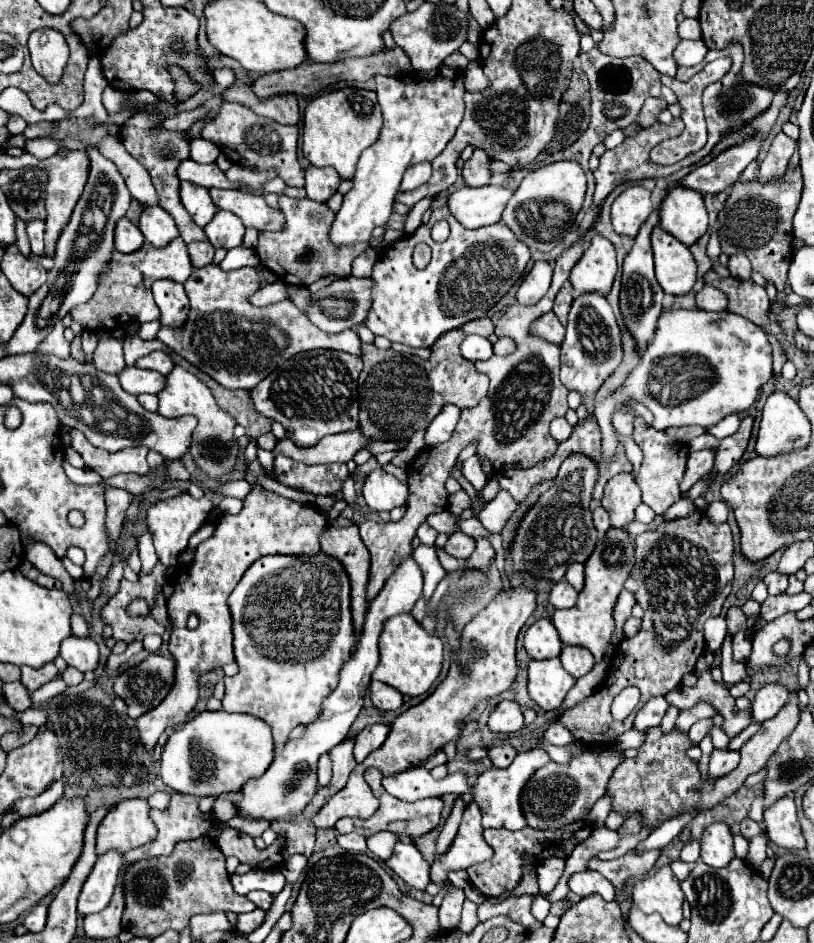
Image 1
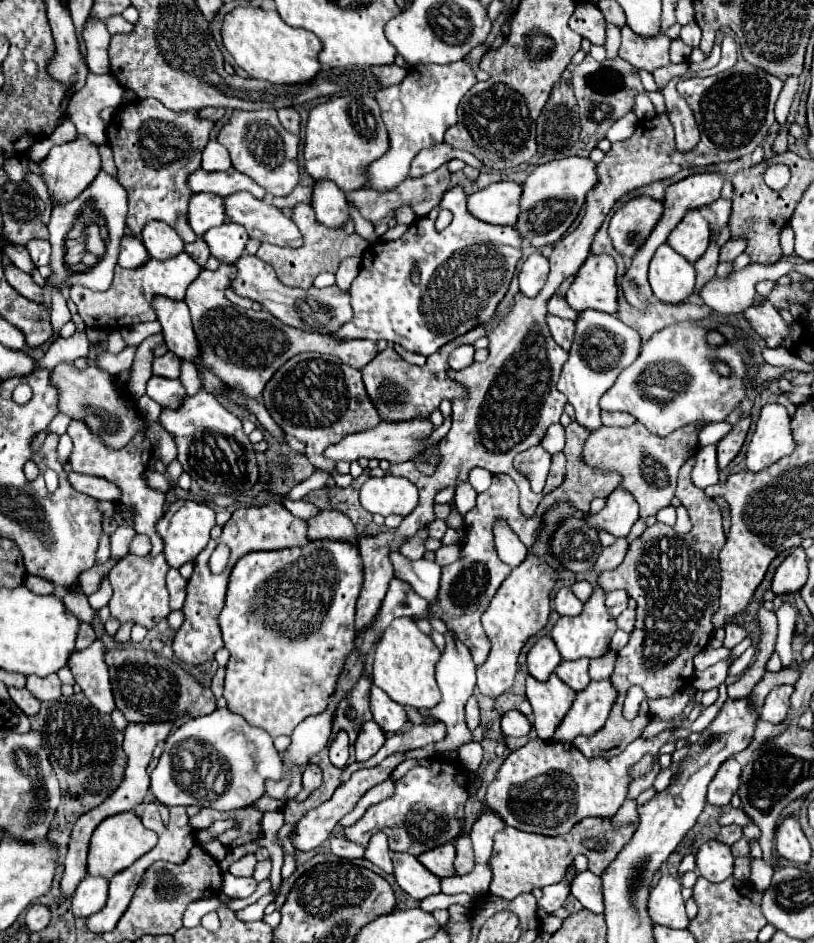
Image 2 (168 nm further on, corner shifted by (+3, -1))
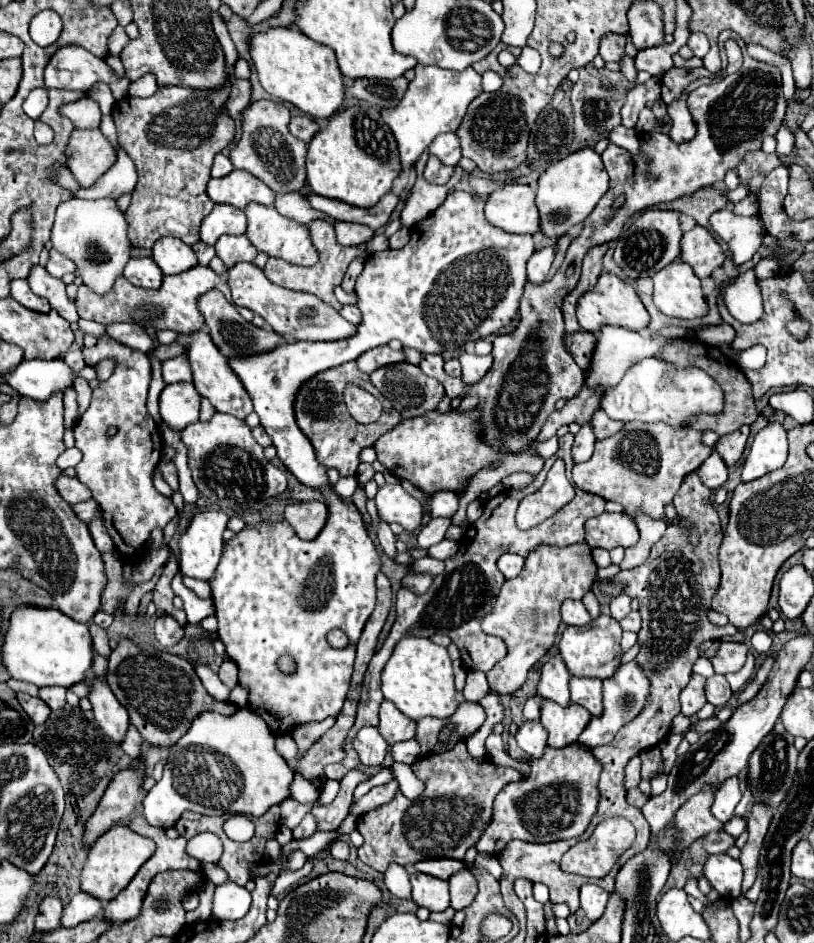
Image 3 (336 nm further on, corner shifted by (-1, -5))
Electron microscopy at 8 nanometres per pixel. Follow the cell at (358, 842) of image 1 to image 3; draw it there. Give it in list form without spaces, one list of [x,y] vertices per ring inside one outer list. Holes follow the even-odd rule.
[[[336,838],[332,842],[332,848],[330,848],[330,854],[338,860],[346,860],[348,858],[348,842],[346,838]]]

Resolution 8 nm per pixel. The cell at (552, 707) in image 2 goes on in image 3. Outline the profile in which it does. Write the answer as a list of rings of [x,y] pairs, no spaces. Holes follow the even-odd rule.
[[[542,700],[540,722],[548,732],[550,748],[564,748],[578,742],[578,736],[584,732],[590,718],[592,718],[590,712],[578,704],[562,708],[556,702]]]

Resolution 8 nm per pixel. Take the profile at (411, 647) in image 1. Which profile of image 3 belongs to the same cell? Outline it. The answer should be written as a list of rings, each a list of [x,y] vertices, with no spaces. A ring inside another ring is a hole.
[[[406,636],[398,642],[394,654],[390,656],[382,672],[382,692],[386,700],[390,700],[404,716],[414,722],[424,716],[450,718],[460,706],[458,692],[454,688],[452,660],[448,656],[448,650],[428,638]]]

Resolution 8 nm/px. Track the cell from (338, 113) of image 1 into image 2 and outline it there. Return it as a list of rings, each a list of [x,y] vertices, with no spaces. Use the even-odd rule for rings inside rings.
[[[340,96],[318,104],[308,114],[304,168],[314,180],[330,178],[344,192],[358,190],[366,184],[362,168],[388,150],[386,126],[380,118],[378,102],[372,96]]]

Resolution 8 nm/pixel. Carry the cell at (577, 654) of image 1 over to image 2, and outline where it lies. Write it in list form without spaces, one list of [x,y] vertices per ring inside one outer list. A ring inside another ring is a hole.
[[[580,658],[580,660],[564,660],[558,668],[556,668],[558,678],[562,678],[572,690],[582,690],[586,688],[586,684],[590,682],[588,676],[588,658]]]

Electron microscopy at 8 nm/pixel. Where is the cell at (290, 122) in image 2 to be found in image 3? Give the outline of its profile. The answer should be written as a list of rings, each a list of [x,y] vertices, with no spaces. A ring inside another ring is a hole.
[[[294,116],[292,120],[290,120],[290,132],[296,136],[296,138],[300,138],[302,142],[310,142],[312,138],[314,138],[314,134],[320,130],[320,126],[312,120],[312,118],[308,118],[308,116]]]

